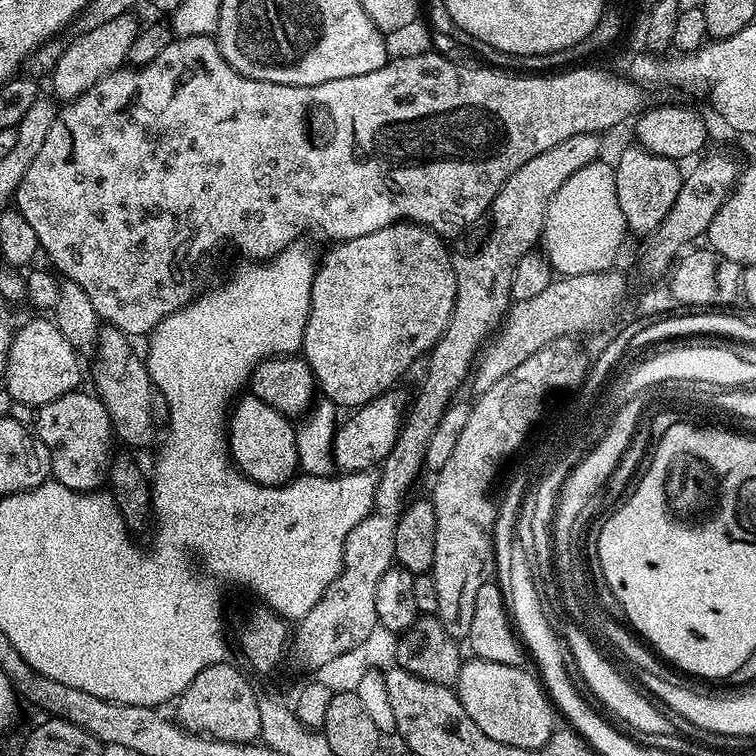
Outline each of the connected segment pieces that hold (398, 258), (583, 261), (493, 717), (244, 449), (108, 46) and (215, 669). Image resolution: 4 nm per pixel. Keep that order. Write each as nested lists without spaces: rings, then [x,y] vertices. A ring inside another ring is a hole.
[[[401,222],[386,226],[382,230],[374,230],[374,234],[362,234],[362,238],[341,240],[335,246],[329,247],[332,249],[325,254],[324,261],[319,261],[316,275],[313,278],[312,301],[309,306],[308,321],[305,324],[302,358],[310,366],[313,376],[316,377],[319,391],[341,409],[358,409],[363,404],[369,404],[371,400],[376,400],[393,386],[396,386],[392,384],[398,383],[400,376],[407,374],[408,367],[420,355],[423,357],[425,354],[431,353],[440,340],[440,336],[446,330],[448,319],[452,317],[454,302],[456,301],[456,271],[452,268],[453,257],[448,256],[444,244],[440,240],[443,239],[431,228],[426,228],[422,224]]]
[[[604,163],[586,164],[570,174],[546,210],[542,251],[560,276],[609,271],[626,237],[624,215],[616,197],[616,174],[611,163]]]
[[[468,658],[460,665],[454,681],[454,691],[470,718],[494,742],[515,748],[542,748],[552,737],[553,705],[535,675],[524,672],[523,667],[502,666],[479,658]]]
[[[244,395],[231,405],[226,421],[226,439],[232,463],[248,479],[267,488],[290,483],[298,472],[296,428],[287,417],[257,396]]]
[[[135,15],[110,18],[110,22],[102,22],[102,26],[94,26],[94,30],[80,32],[77,40],[68,40],[64,53],[52,67],[51,95],[60,102],[71,102],[91,90],[100,79],[116,71],[128,59],[130,46],[134,46],[134,38],[140,33],[141,21],[135,20]]]
[[[232,662],[211,664],[186,686],[184,693],[175,701],[175,719],[180,727],[209,740],[251,744],[261,739],[262,718],[259,714],[261,697],[256,696],[252,684],[232,665]]]

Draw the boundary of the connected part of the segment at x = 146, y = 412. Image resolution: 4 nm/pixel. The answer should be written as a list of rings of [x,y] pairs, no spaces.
[[[104,326],[99,329],[99,331],[96,334],[96,343],[94,345],[94,353],[96,352],[96,365],[92,368],[92,380],[94,383],[96,383],[95,391],[98,393],[100,397],[100,401],[103,402],[103,404],[106,406],[106,410],[108,411],[108,416],[113,422],[113,425],[115,425],[114,432],[117,437],[120,436],[122,439],[125,440],[128,444],[133,444],[136,448],[148,448],[151,446],[152,443],[155,445],[157,443],[156,440],[156,400],[158,404],[158,396],[157,393],[154,391],[154,385],[150,377],[148,377],[148,369],[145,367],[143,363],[140,364],[132,364],[132,348],[130,345],[129,337],[125,336],[124,332],[122,330],[118,330],[117,328],[113,328],[111,326]]]

